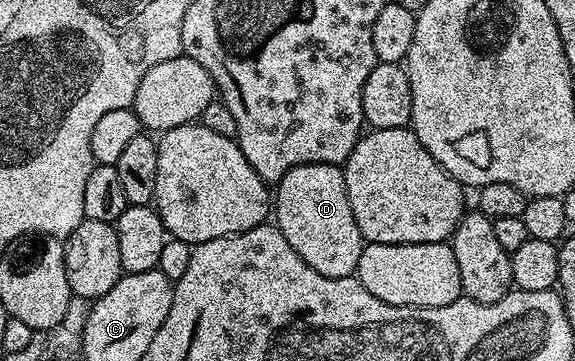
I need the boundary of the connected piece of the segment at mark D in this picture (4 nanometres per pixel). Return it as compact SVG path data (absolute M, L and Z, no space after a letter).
M338 164L293 166L273 188L273 223L285 234L285 242L325 278L355 276L364 238L353 218L343 169Z

